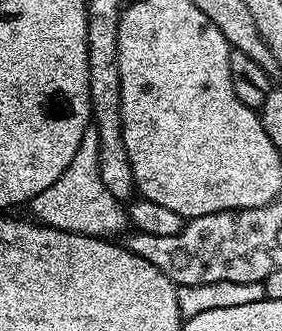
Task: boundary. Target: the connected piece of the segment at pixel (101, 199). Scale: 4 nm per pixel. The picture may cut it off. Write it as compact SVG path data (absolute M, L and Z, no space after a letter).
M91 127L84 131L72 163L64 170L64 175L52 183L52 187L40 191L28 203L33 220L39 225L47 225L60 231L79 233L103 239L117 238L117 233L125 234L128 229L128 213L123 202L118 201L100 179L100 139L97 129Z

